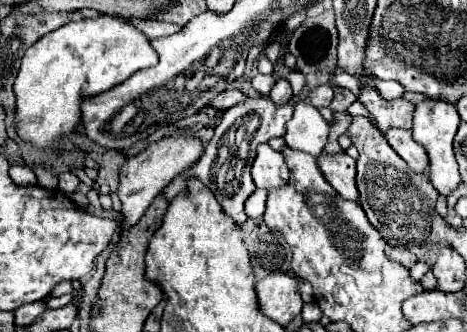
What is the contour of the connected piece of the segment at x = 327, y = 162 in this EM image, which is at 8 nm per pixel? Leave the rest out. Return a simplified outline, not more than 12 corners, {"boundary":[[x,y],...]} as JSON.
{"boundary":[[344,151],[318,155],[318,169],[336,193],[358,199],[354,165]]}

